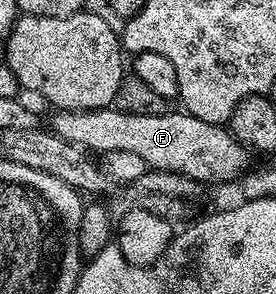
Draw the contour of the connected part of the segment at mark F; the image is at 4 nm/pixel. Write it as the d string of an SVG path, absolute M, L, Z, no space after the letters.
M115 108L56 110L50 129L62 140L88 152L135 152L153 170L169 170L190 176L201 184L206 181L235 183L249 169L249 151L232 135L231 130L215 121L192 114L169 112L158 116L138 116Z

